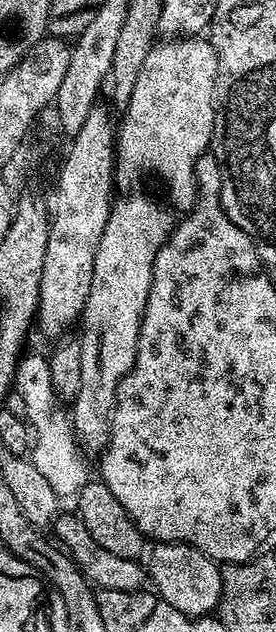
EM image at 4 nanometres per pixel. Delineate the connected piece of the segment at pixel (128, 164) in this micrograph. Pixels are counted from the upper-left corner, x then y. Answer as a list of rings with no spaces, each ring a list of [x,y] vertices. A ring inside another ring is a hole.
[[[190,37],[179,47],[170,47],[165,51],[161,45],[155,46],[148,53],[148,57],[144,61],[144,65],[140,69],[140,77],[136,77],[136,89],[132,89],[132,101],[128,105],[128,109],[121,116],[122,128],[119,126],[116,131],[116,162],[114,165],[113,190],[116,192],[116,198],[113,200],[110,208],[110,216],[108,217],[107,227],[104,229],[102,238],[100,238],[99,251],[96,253],[95,268],[92,272],[92,287],[88,293],[88,299],[83,305],[83,311],[80,318],[80,340],[82,348],[80,349],[81,358],[81,382],[79,392],[72,399],[74,405],[74,415],[72,411],[72,422],[74,425],[74,433],[78,436],[79,444],[83,452],[95,453],[101,452],[110,444],[110,426],[114,420],[114,406],[118,400],[118,386],[124,377],[134,368],[136,355],[138,353],[138,338],[140,337],[140,325],[142,324],[142,314],[146,308],[150,286],[154,280],[154,262],[160,253],[160,249],[169,239],[174,228],[178,226],[180,220],[191,209],[194,208],[195,202],[199,196],[198,193],[198,176],[194,173],[194,166],[198,164],[201,155],[207,154],[211,150],[212,140],[216,135],[216,84],[218,82],[218,58],[214,52],[214,48],[209,42],[202,37]]]

